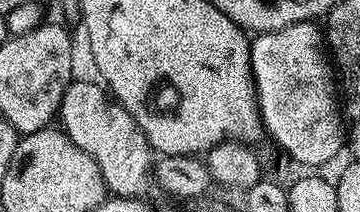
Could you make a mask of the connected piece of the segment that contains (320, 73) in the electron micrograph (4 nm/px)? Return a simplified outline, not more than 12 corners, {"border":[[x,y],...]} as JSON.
{"border":[[310,21],[249,45],[266,130],[305,169],[343,151],[327,40]]}

